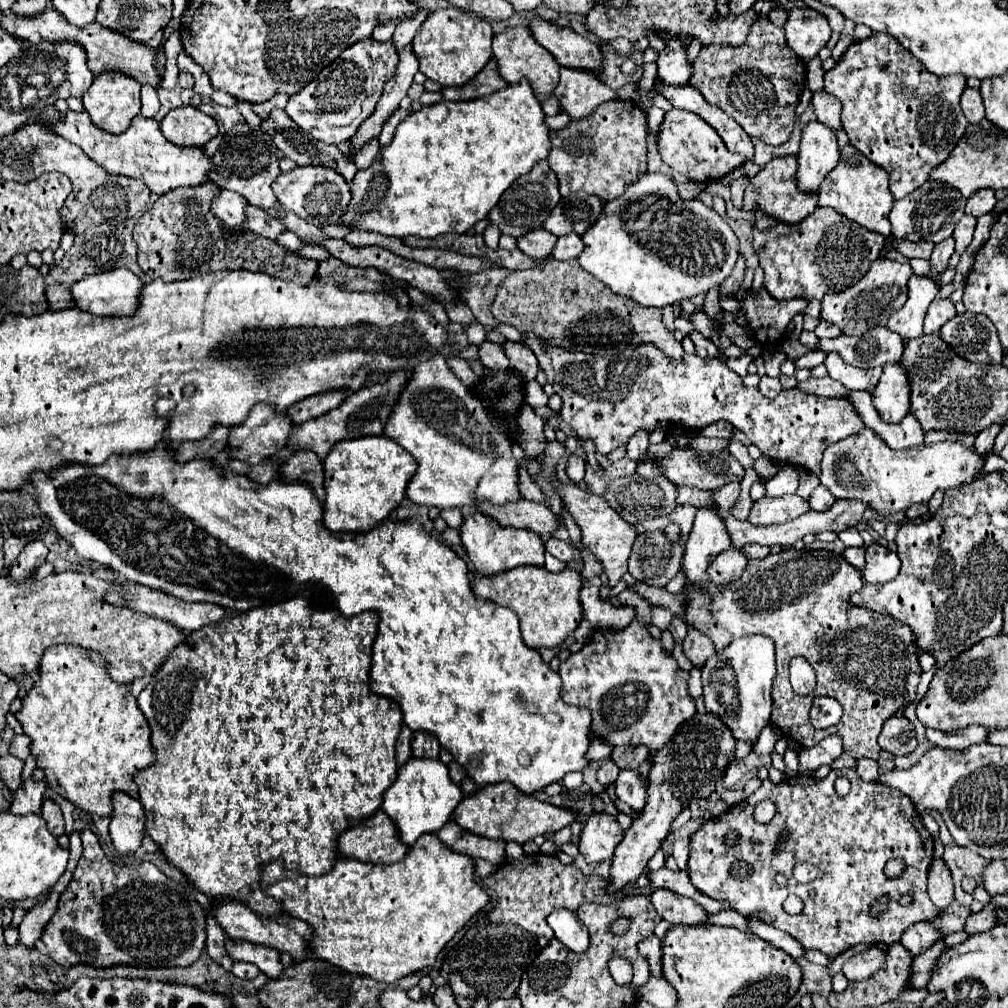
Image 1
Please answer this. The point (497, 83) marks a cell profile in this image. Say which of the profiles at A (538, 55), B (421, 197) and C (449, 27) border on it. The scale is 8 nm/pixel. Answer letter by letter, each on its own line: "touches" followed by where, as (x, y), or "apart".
A: touches (499, 72)
B: touches (476, 97)
C: touches (470, 80)

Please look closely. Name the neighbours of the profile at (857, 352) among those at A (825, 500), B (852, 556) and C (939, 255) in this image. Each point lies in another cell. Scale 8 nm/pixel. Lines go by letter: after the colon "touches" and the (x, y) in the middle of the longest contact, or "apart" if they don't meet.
A: apart
B: apart
C: apart

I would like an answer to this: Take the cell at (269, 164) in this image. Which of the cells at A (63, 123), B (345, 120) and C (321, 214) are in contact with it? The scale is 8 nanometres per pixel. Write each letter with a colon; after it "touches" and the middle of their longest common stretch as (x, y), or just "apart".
A: touches (210, 169)
B: apart
C: touches (273, 190)

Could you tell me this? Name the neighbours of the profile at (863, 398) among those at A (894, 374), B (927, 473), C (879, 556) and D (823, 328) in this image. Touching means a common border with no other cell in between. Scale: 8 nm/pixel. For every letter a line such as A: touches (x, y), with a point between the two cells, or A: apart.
A: touches (888, 421)
B: touches (887, 444)
C: apart
D: apart

